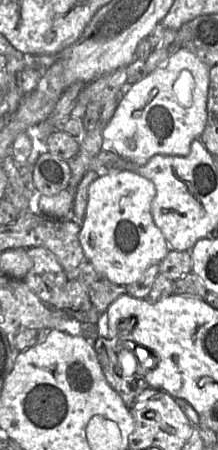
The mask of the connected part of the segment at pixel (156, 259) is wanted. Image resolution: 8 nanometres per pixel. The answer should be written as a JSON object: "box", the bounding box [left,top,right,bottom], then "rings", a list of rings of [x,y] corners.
{"box":[79,171,171,286],"rings":[[[131,171],[101,175],[89,187],[79,241],[85,259],[112,283],[126,286],[138,281],[149,266],[159,264],[171,250],[152,217],[155,195],[153,182]]]}

